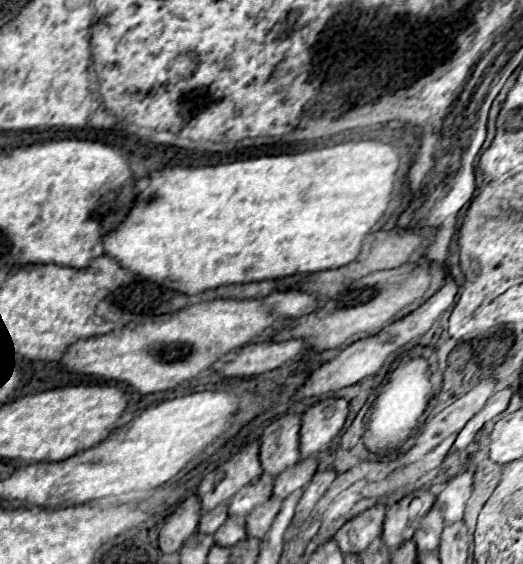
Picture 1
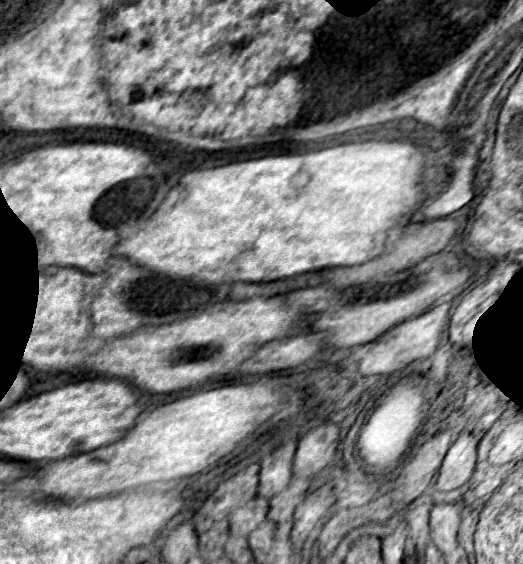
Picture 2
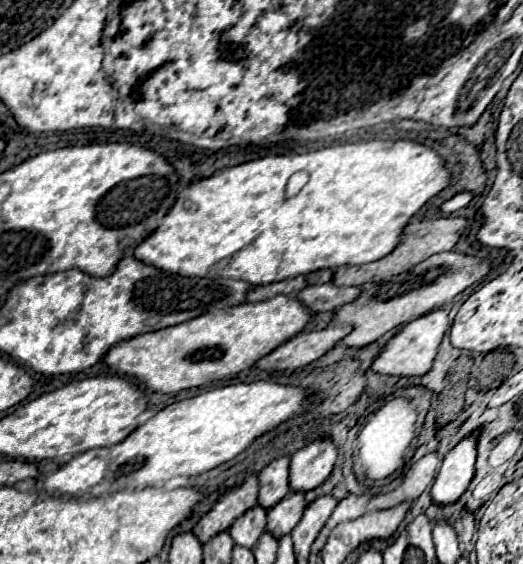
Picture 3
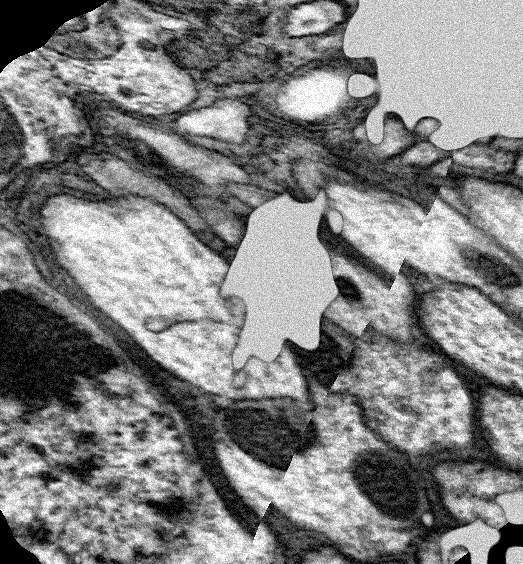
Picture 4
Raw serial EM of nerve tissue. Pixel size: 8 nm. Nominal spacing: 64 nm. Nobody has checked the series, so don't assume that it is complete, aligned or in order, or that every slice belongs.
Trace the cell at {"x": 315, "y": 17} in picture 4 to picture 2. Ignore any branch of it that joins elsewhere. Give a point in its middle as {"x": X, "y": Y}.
{"x": 457, "y": 468}

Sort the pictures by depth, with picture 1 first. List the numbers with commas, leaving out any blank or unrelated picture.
1, 2, 3, 4

